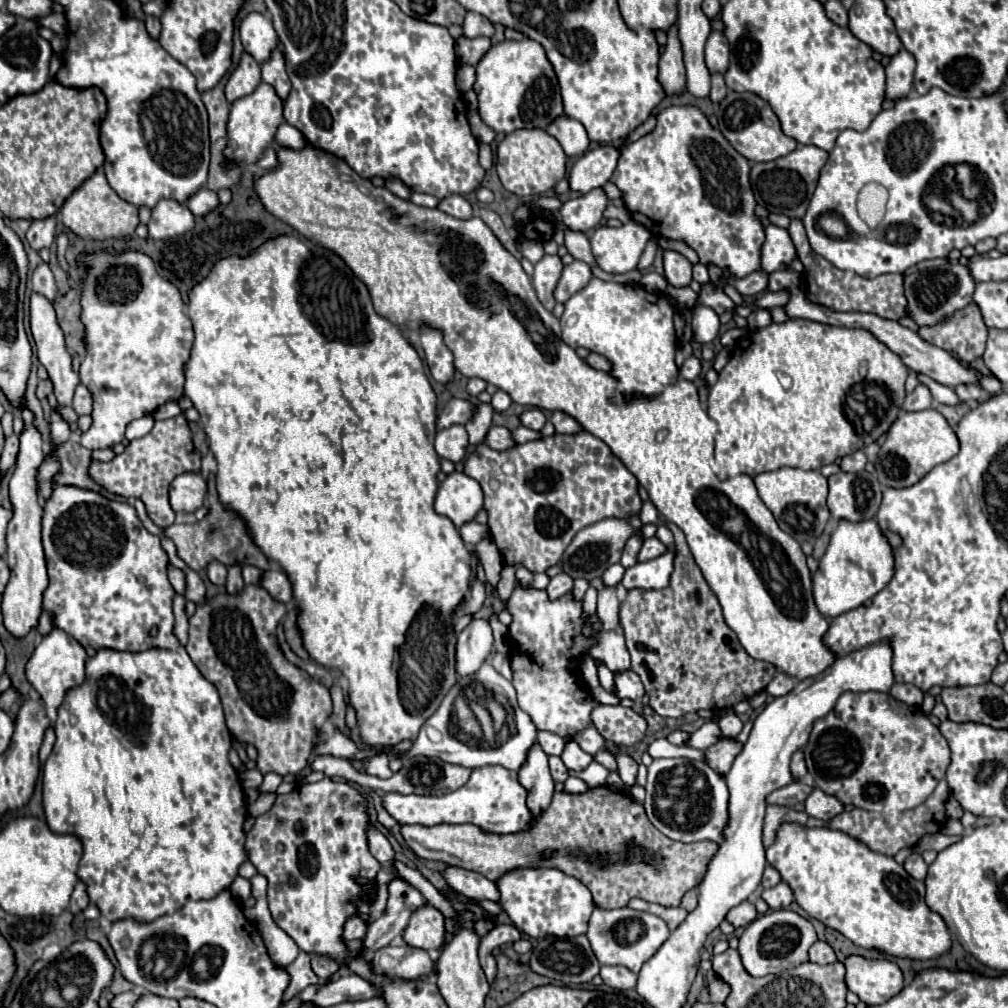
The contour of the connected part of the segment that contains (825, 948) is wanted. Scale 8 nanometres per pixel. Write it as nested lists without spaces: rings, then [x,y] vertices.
[[[816,941],[812,947],[810,947],[810,961],[812,963],[818,963],[818,965],[826,965],[826,963],[834,963],[836,961],[836,955],[832,951],[832,947],[824,941]]]

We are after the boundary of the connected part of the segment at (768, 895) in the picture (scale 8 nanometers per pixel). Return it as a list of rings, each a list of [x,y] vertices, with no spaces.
[[[782,881],[776,887],[762,889],[760,897],[770,905],[770,909],[786,909],[792,903],[792,889]]]

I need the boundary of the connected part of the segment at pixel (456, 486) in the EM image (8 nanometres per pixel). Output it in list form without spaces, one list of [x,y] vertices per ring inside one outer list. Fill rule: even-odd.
[[[454,471],[440,483],[434,509],[456,527],[462,527],[482,509],[482,489],[472,477]]]

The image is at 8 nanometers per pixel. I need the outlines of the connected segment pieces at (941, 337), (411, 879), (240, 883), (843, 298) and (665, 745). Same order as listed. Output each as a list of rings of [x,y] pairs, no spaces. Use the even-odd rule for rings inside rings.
[[[972,303],[956,313],[952,321],[936,325],[936,329],[920,329],[918,333],[924,341],[936,347],[956,351],[966,363],[982,357],[988,337],[988,329],[980,317],[980,311]]]
[[[396,861],[396,869],[398,869],[398,873],[400,873],[410,885],[414,885],[414,887],[426,897],[426,901],[428,901],[430,905],[434,905],[434,907],[436,907],[438,911],[442,911],[446,917],[452,917],[452,913],[454,913],[452,905],[438,893],[438,889],[436,889],[420,871],[410,869],[410,867],[406,867],[406,865],[400,863],[400,861]]]
[[[238,875],[234,879],[234,883],[232,883],[232,895],[236,899],[250,899],[252,897],[252,885],[250,885],[250,881]]]
[[[792,219],[790,227],[788,227],[788,233],[796,245],[796,251],[798,251],[798,259],[804,263],[806,271],[804,271],[804,277],[806,277],[806,283],[808,283],[808,299],[812,303],[818,303],[818,305],[826,305],[830,309],[836,309],[836,311],[870,311],[870,313],[876,313],[884,319],[900,319],[904,317],[904,289],[902,289],[902,275],[880,275],[880,277],[874,277],[874,281],[870,279],[864,279],[864,277],[856,277],[856,273],[852,271],[840,271],[836,269],[830,261],[826,261],[824,257],[820,257],[818,253],[812,251],[810,243],[808,243],[808,237],[806,237],[806,231],[804,231],[804,225],[800,219]]]
[[[656,739],[654,743],[650,743],[648,751],[652,751],[652,759],[658,757],[688,757],[688,759],[704,759],[702,751],[692,749],[692,747],[678,747],[668,743],[666,739]]]

